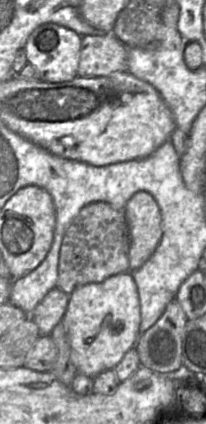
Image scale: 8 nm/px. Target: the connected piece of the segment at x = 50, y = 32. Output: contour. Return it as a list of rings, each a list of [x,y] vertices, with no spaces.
[[[45,23],[30,34],[24,49],[28,63],[37,69],[43,81],[61,83],[78,76],[81,43],[82,37],[75,31],[58,24]]]

